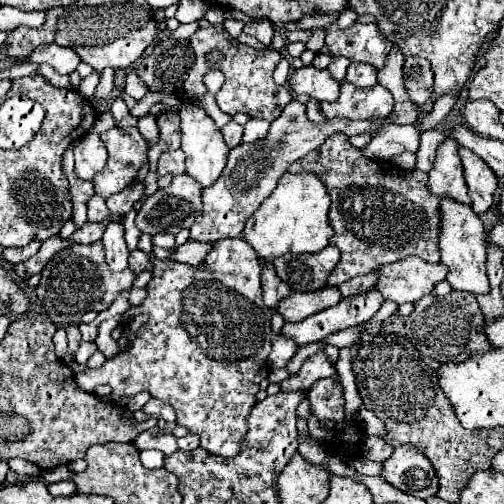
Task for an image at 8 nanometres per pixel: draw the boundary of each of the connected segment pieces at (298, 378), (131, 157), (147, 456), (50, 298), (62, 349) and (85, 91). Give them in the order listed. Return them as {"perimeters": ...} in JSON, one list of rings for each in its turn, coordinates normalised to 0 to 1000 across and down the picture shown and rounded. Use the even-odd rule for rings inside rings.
{"perimeters":[[[[645,698],[625,702],[621,710],[609,710],[597,734],[569,754],[558,758],[562,778],[581,778],[581,774],[613,774],[629,754],[637,750],[657,750],[665,742],[661,722],[649,714]]],[[[232,250],[204,262],[200,274],[216,298],[216,317],[212,317],[208,337],[192,345],[192,357],[185,357],[185,365],[188,365],[188,385],[212,393],[228,381],[240,381],[248,369],[264,361],[272,337],[292,321],[292,282],[272,254],[232,254]]],[[[280,893],[280,917],[288,929],[319,929],[323,909],[319,893]]],[[[200,480],[188,484],[145,484],[121,500],[113,500],[89,528],[85,552],[73,571],[73,591],[85,603],[89,623],[113,643],[113,647],[137,647],[157,643],[161,627],[177,615],[200,619],[212,615],[232,583],[244,575],[256,575],[268,560],[272,544],[260,532],[248,532],[244,540],[224,540],[216,524],[208,520],[208,496]]],[[[115,653],[105,667],[105,683],[109,690],[109,700],[117,714],[129,710],[133,702],[133,667],[127,653]]],[[[185,141],[179,149],[163,157],[153,181],[169,190],[171,196],[179,196],[196,165],[196,157],[198,147]]]]}

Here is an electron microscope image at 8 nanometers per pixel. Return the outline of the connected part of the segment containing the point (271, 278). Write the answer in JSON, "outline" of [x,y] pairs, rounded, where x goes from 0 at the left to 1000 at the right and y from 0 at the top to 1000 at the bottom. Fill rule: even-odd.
{"outline":[[[522,512],[518,520],[526,524],[526,536],[522,536],[522,544],[518,544],[522,603],[526,603],[530,611],[550,611],[550,603],[554,603],[565,587],[573,587],[573,583],[577,583],[577,571],[573,571],[562,556],[554,556],[554,552],[550,552],[550,544],[546,544],[542,528],[538,528],[538,524],[530,524],[530,516],[526,516],[526,512]]]}

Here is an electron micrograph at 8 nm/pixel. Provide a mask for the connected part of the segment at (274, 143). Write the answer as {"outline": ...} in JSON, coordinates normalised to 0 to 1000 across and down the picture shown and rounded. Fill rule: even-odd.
{"outline":[[[577,198],[558,230],[538,242],[538,254],[526,274],[498,282],[498,286],[474,286],[454,302],[454,317],[446,337],[438,341],[438,353],[415,373],[403,377],[403,417],[391,429],[391,437],[379,448],[379,476],[391,480],[431,480],[438,472],[462,472],[474,468],[486,452],[486,440],[506,425],[506,417],[518,409],[526,389],[542,381],[550,369],[550,357],[569,341],[569,333],[637,290],[657,266],[681,262],[688,270],[704,266],[736,266],[748,270],[748,262],[764,250],[780,246],[776,234],[728,234],[728,238],[692,238],[692,234],[661,234],[645,238],[637,246],[625,246],[609,238],[605,214],[593,198]]]}

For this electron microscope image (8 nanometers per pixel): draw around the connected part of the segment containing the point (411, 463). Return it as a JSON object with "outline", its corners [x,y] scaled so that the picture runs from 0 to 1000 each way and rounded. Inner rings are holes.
{"outline":[[[819,881],[784,889],[760,925],[760,948],[804,980],[843,992],[871,972],[871,952],[851,909]]]}

